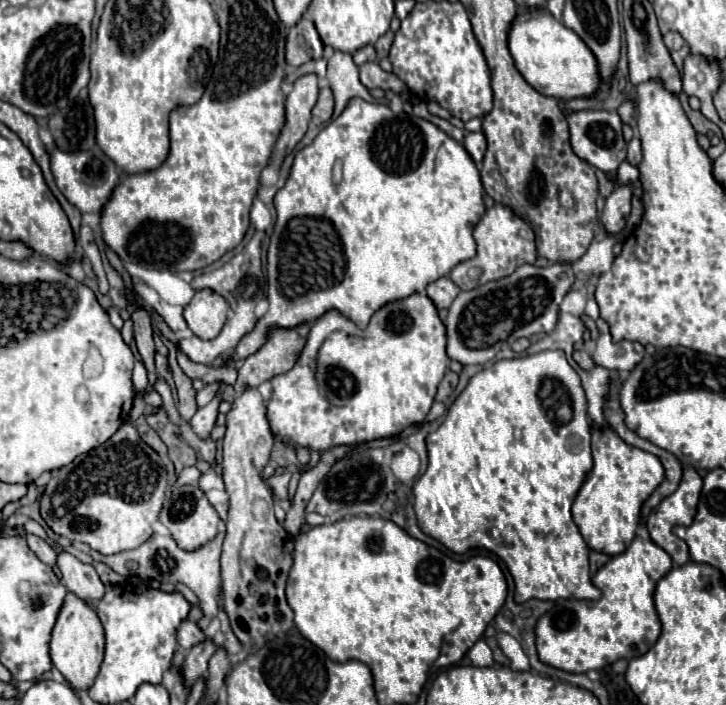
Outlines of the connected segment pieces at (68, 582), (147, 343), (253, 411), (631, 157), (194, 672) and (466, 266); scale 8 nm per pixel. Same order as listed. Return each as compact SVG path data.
M59 553L57 555L57 565L59 565L62 575L61 583L73 595L83 599L91 607L101 601L101 597L105 595L105 585L101 583L93 565L85 565L69 553Z
M135 307L133 313L131 313L131 321L133 321L133 335L135 335L135 343L137 343L137 349L143 357L143 363L147 367L147 373L149 373L149 387L147 391L151 389L157 373L155 373L155 347L153 347L153 331L151 331L151 317L147 313L145 307Z
M247 389L243 395L235 397L233 409L227 413L227 431L223 439L223 459L221 459L221 475L225 489L231 497L227 531L221 547L221 591L223 591L223 609L229 617L231 629L235 637L241 641L245 649L261 649L265 645L267 633L285 633L293 629L293 611L287 605L285 583L293 563L293 537L283 529L273 513L273 491L263 479L263 469L271 459L273 449L273 433L269 421L265 417L265 405L257 389Z
M629 142L627 144L627 157L626 160L637 167L642 161L642 148L641 142Z
M207 641L207 643L201 643L199 647L193 647L185 655L185 661L181 665L181 677L183 677L183 685L187 689L193 687L195 681L207 673L207 663L209 663L211 655L215 653L215 649L217 649L215 643Z
M495 203L493 209L487 209L487 213L481 217L477 227L473 229L473 237L477 241L477 255L473 259L459 263L449 273L451 281L463 291L471 291L489 281L499 281L499 279L511 275L517 267L521 267L525 263L535 265L537 247L535 247L533 229L521 217L517 217L511 209L507 209L499 203Z

